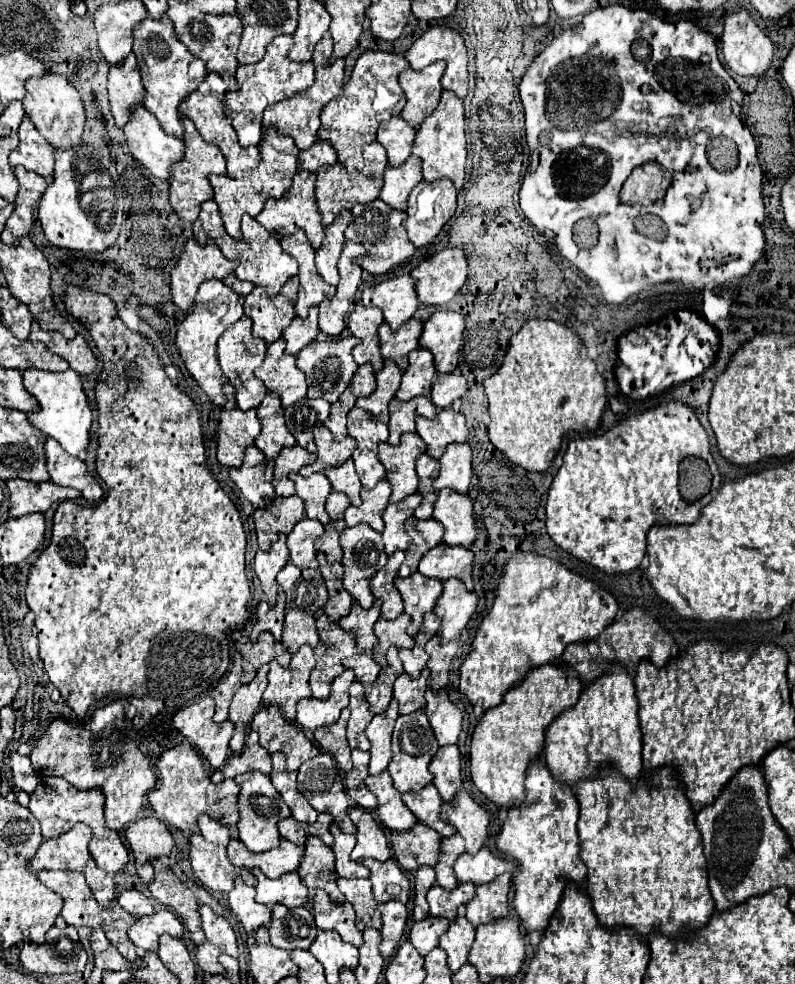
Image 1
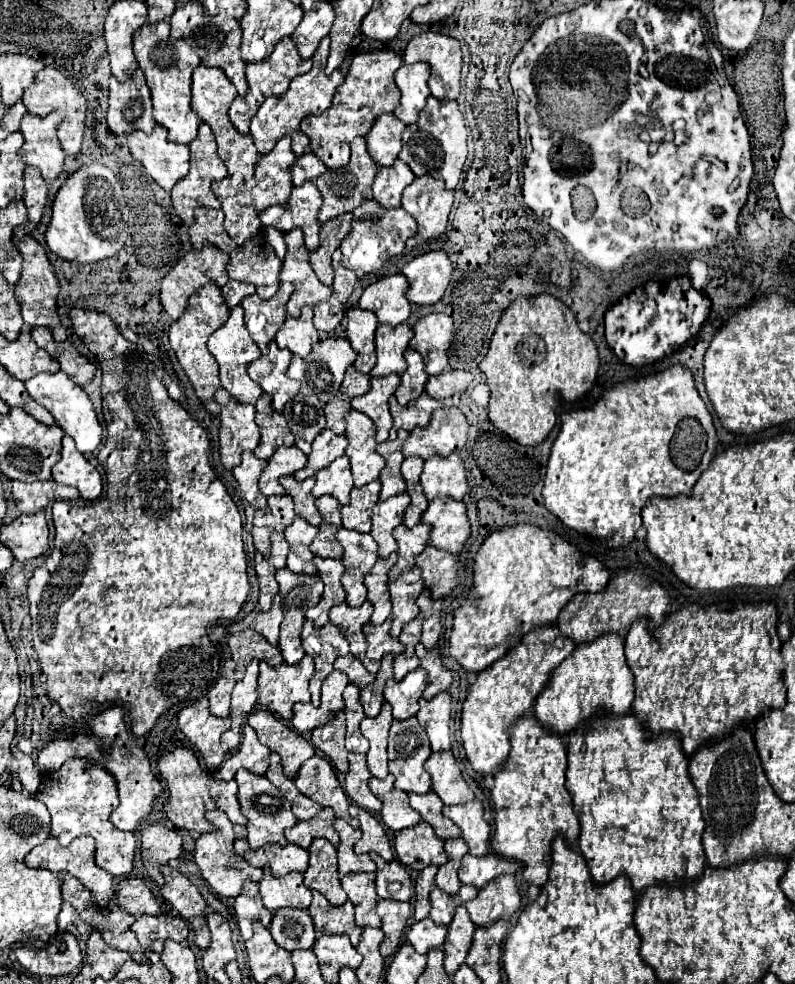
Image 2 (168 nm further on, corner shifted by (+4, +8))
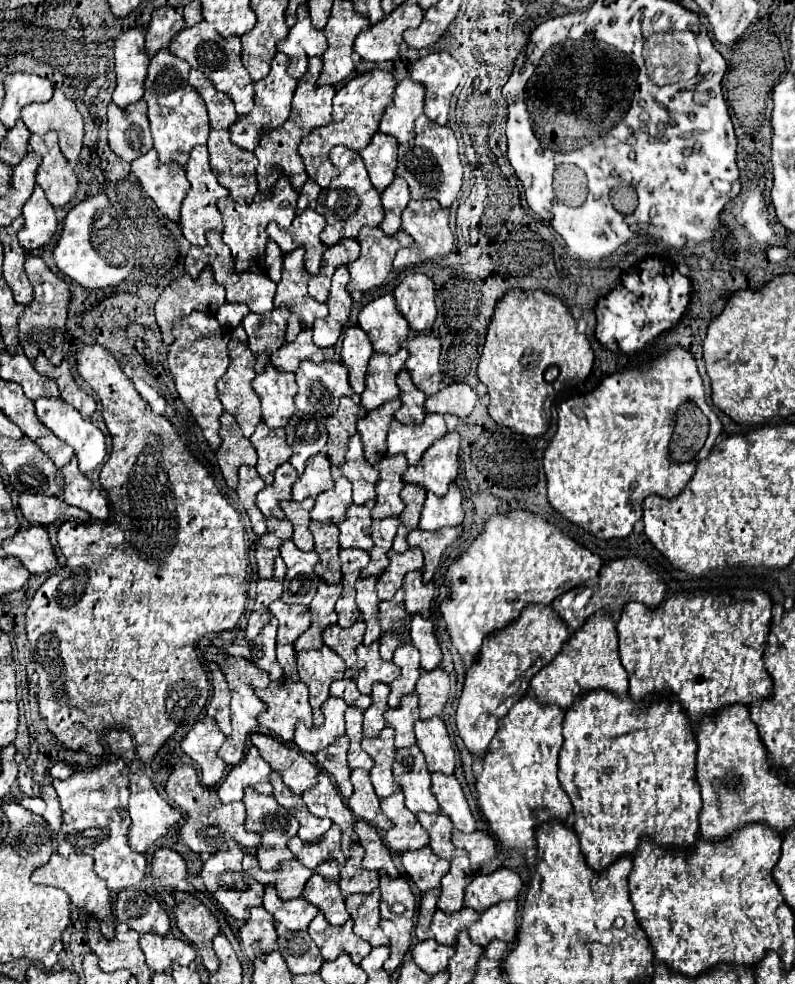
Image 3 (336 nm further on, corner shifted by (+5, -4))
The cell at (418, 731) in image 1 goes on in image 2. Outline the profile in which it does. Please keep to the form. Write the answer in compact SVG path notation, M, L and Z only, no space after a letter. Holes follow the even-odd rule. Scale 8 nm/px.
M417 718L395 720L389 732L389 772L395 776L395 786L405 792L427 794L431 776L423 768L431 756L429 738L417 724Z

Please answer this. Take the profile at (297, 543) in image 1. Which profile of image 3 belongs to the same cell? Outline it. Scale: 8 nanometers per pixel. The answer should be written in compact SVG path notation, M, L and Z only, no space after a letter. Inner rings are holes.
M286 540L280 546L280 556L286 562L286 578L284 578L284 594L282 600L286 604L310 604L316 596L318 576L314 572L314 564L318 562L318 554L304 552L296 548L292 540Z

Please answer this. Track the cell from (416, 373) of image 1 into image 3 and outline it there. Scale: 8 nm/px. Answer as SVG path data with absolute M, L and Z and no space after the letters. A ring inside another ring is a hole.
M406 370L398 374L398 388L400 388L402 408L394 414L396 420L400 420L402 424L420 424L426 416L426 410L424 410L426 396L414 386L412 376Z

